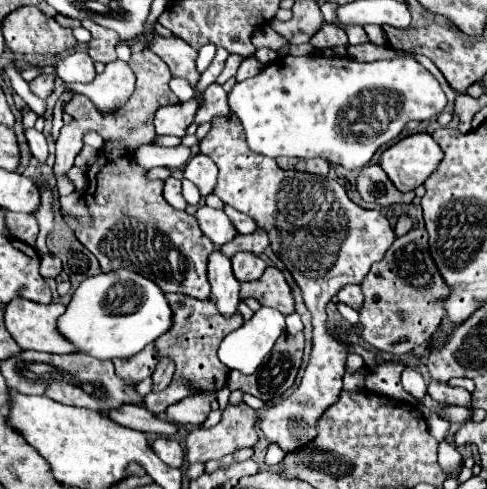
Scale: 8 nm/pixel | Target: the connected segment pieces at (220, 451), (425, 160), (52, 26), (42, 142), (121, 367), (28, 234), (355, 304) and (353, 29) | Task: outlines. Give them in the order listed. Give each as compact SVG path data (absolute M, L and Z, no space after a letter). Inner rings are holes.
M229 404L223 412L223 418L217 426L211 428L195 428L187 436L187 460L193 462L207 462L207 460L219 460L227 454L233 454L239 448L253 448L257 444L257 432L255 432L255 410L247 408L247 404Z
M411 134L387 148L379 158L379 166L399 192L409 192L425 184L441 160L443 152L429 134Z
M31 6L19 8L19 12L11 12L11 16L7 16L7 20L3 22L1 30L5 36L5 46L15 54L63 54L77 44L69 28L59 26L53 18L43 16L39 8Z
M35 128L25 130L25 136L27 136L27 142L29 142L29 148L31 148L33 156L39 162L45 162L45 158L47 158L47 140L45 140L45 136L41 132L37 132Z
M149 344L137 356L131 356L125 360L113 360L113 364L115 364L115 372L119 374L119 378L141 382L153 374L157 360L159 360L159 356L155 350L155 344Z
M7 212L5 214L5 224L7 224L7 230L11 232L11 236L27 242L29 246L35 246L37 220L31 214L13 214L13 212Z
M345 286L339 294L337 294L339 302L351 306L353 310L359 310L361 304L363 304L363 294L361 294L361 288L359 286Z
M339 24L339 26L347 32L347 36L349 36L349 44L351 44L351 46L369 42L369 38L367 38L367 34L365 34L365 30L363 30L361 26L345 26L345 24Z

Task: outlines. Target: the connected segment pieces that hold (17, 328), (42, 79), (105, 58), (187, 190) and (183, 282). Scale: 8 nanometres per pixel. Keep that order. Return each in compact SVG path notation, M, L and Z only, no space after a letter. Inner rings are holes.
M23 298L11 300L11 304L5 306L5 328L13 336L13 340L23 348L23 350L37 350L37 352L51 352L51 354L73 354L77 348L59 334L57 330L57 320L65 312L63 304L35 304Z
M41 74L35 80L29 82L31 92L39 98L47 98L53 92L53 84L55 84L55 76L53 74Z
M89 18L83 20L83 28L87 28L91 32L91 42L87 44L87 54L95 62L103 62L103 64L113 62L117 58L115 44L119 42L119 36L113 30L107 30Z
M183 180L183 196L185 196L187 204L191 204L191 206L197 206L199 200L201 200L199 190L197 190L189 180Z
M149 49L131 54L129 66L137 76L137 86L133 96L119 110L103 114L83 94L75 94L75 98L65 106L65 112L73 116L73 122L62 127L56 141L53 172L60 196L75 191L71 182L65 178L65 172L74 165L74 159L84 145L85 130L99 132L103 140L111 144L99 150L95 164L91 164L87 170L89 188L85 190L83 200L89 208L91 222L81 224L77 218L67 216L63 210L61 218L75 232L77 240L99 260L103 272L125 266L155 280L155 284L159 284L165 294L181 292L199 300L207 300L207 260L213 252L213 242L201 232L193 216L187 212L175 212L167 204L163 198L163 180L149 180L147 170L135 162L137 148L143 144L153 144L157 138L153 128L155 112L167 104L179 104L179 98L169 88L171 72L167 64ZM169 254L175 254L177 258L169 260Z

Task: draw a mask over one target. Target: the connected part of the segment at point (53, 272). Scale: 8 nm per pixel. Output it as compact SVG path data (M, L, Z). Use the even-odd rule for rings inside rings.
M53 254L41 256L41 274L45 278L57 278L61 274L61 260Z

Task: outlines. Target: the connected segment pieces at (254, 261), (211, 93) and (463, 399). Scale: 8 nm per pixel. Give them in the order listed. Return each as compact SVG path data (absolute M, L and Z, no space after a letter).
M237 252L231 258L231 266L233 266L233 276L239 282L251 282L261 278L263 270L265 270L265 262L259 260L255 254L251 252Z
M211 84L205 94L203 94L203 104L199 104L195 122L203 124L203 122L211 122L213 118L219 116L229 116L229 104L227 104L227 94L219 84Z
M431 382L427 388L427 394L441 404L457 404L457 406L471 408L471 394L463 388L453 388L443 382Z

